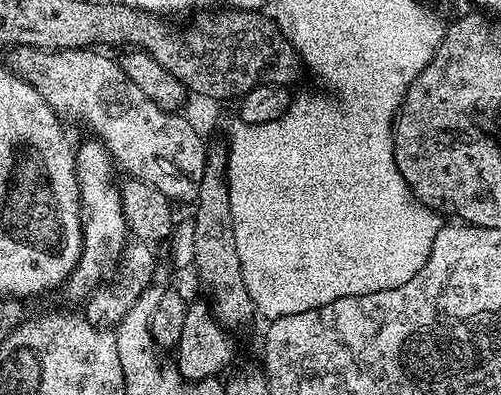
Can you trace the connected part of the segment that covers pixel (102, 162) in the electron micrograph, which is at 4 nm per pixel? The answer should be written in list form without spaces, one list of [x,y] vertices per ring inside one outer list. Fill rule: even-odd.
[[[88,140],[75,150],[77,159],[77,183],[81,193],[81,255],[77,261],[76,268],[69,273],[68,278],[63,283],[65,298],[69,302],[84,303],[86,299],[106,281],[105,278],[114,273],[116,264],[121,258],[121,249],[125,247],[127,241],[127,231],[125,228],[125,217],[123,216],[123,204],[121,203],[121,187],[119,178],[113,175],[115,163],[109,154],[109,149],[99,141]]]

